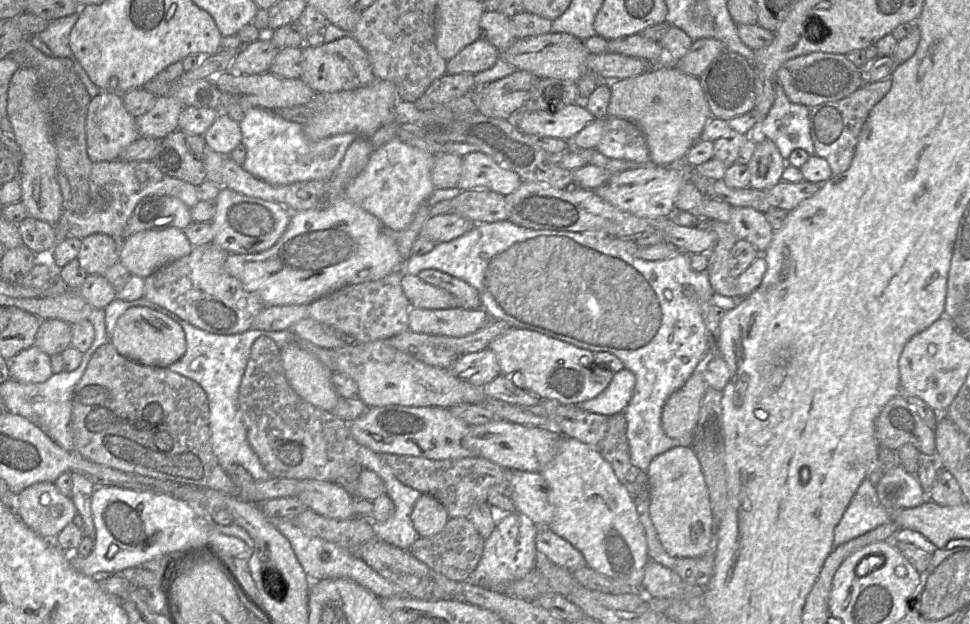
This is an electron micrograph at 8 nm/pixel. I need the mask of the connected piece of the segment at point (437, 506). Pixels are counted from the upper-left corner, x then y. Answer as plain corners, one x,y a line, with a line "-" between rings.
424,494
416,501
411,520
420,537
439,533
449,520
445,507
433,496

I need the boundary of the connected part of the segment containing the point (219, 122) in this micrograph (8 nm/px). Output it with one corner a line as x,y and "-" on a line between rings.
224,112
219,113
202,137
207,148
222,156
229,156
242,141
239,123

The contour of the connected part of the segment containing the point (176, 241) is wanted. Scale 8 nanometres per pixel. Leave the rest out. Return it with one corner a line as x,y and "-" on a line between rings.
144,230
122,239
119,262
131,275
146,278
166,264
188,256
193,249
183,230

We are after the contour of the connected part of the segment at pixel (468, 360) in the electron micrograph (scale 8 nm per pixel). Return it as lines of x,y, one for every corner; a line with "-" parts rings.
489,348
459,355
447,370
460,380
482,386
501,372
495,353

